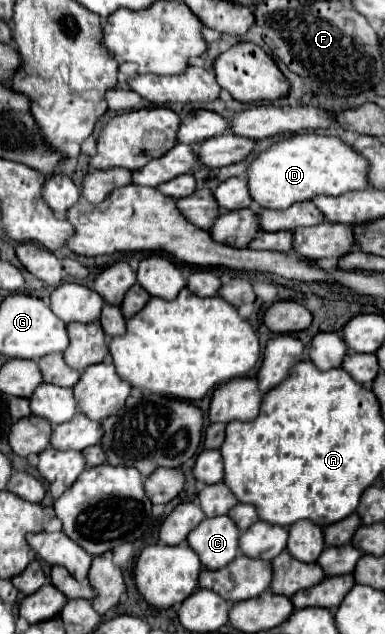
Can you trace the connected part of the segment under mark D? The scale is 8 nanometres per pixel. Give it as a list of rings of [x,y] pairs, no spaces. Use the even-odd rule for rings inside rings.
[[[292,134],[274,142],[268,150],[260,152],[246,170],[248,190],[254,202],[262,208],[284,210],[294,202],[312,200],[318,194],[340,196],[350,190],[366,188],[368,162],[356,154],[344,140],[322,134]]]

